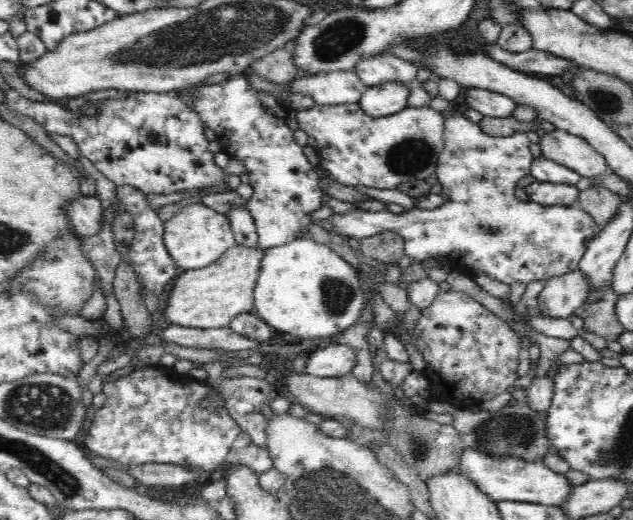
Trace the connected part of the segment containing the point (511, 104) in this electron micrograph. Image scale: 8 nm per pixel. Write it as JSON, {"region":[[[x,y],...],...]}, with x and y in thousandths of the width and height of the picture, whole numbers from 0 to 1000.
{"region":[[[741,167],[733,183],[741,206],[760,215],[766,225],[810,225],[817,202],[809,188],[776,171]]]}

